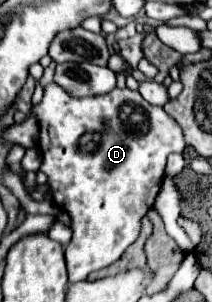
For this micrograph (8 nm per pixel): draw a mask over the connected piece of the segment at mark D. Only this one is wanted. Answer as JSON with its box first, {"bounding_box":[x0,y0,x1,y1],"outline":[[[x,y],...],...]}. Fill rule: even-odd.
{"bounding_box":[30,81,186,283],"outline":[[[54,81],[48,83],[44,87],[44,97],[38,105],[32,105],[30,109],[30,115],[36,117],[38,121],[38,127],[40,127],[40,141],[38,141],[38,147],[40,147],[40,153],[42,153],[42,167],[40,171],[48,177],[46,185],[50,189],[50,195],[54,199],[54,203],[68,211],[68,215],[72,217],[72,241],[68,243],[66,247],[66,267],[68,267],[68,279],[70,283],[78,283],[78,281],[84,281],[92,271],[98,271],[102,267],[108,267],[112,265],[114,261],[118,261],[122,257],[122,253],[128,249],[128,245],[132,245],[140,233],[140,219],[152,209],[152,203],[154,203],[154,197],[158,195],[160,191],[160,185],[162,185],[162,179],[164,179],[164,165],[166,165],[166,157],[170,153],[182,153],[186,143],[184,143],[184,137],[182,137],[182,129],[180,125],[176,123],[176,119],[172,119],[162,107],[156,107],[156,105],[150,105],[148,101],[142,99],[142,95],[138,91],[132,91],[132,89],[114,89],[112,93],[106,93],[106,95],[100,95],[100,97],[72,97],[70,93],[66,93],[64,89],[60,89],[60,85],[56,85]]]}

